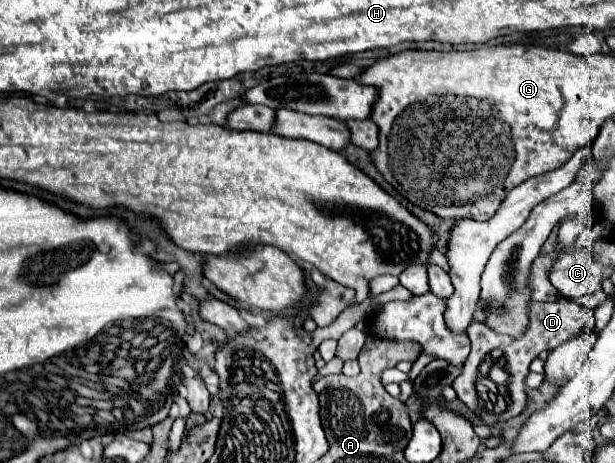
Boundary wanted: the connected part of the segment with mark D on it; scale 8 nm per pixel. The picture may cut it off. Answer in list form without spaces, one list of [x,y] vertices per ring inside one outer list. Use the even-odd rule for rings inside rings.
[[[559,298],[559,300],[555,300],[555,302],[533,302],[529,316],[531,316],[531,326],[527,328],[527,332],[525,332],[523,338],[519,338],[519,340],[511,340],[511,338],[507,338],[507,336],[499,336],[499,334],[491,332],[491,328],[479,324],[479,322],[473,322],[471,328],[467,330],[467,336],[469,336],[469,340],[471,340],[471,354],[469,354],[469,358],[465,360],[461,374],[459,374],[457,380],[453,382],[453,390],[457,392],[457,398],[459,398],[471,412],[475,412],[485,424],[489,424],[489,426],[493,426],[493,424],[503,424],[503,422],[519,416],[519,414],[525,410],[525,406],[527,406],[525,376],[529,374],[529,364],[531,364],[543,350],[551,352],[551,350],[555,350],[559,344],[569,342],[571,338],[579,336],[581,332],[585,332],[587,328],[593,326],[593,314],[591,314],[585,306],[581,306],[581,304],[577,304],[577,302],[571,302],[571,300],[567,300],[567,298]],[[493,348],[503,350],[505,370],[511,374],[511,378],[509,378],[509,402],[507,402],[507,408],[505,408],[503,412],[499,412],[499,414],[489,414],[487,410],[483,410],[483,408],[479,406],[477,390],[475,390],[475,382],[477,382],[477,376],[479,376],[479,364],[483,362],[485,354],[489,354]]]

